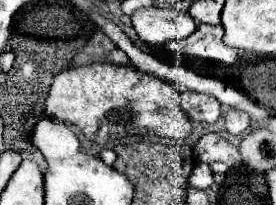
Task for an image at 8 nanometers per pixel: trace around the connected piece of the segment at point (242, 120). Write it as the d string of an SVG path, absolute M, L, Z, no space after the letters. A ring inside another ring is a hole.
M228 109L224 121L226 121L226 131L232 135L240 135L250 127L250 115L240 109Z

